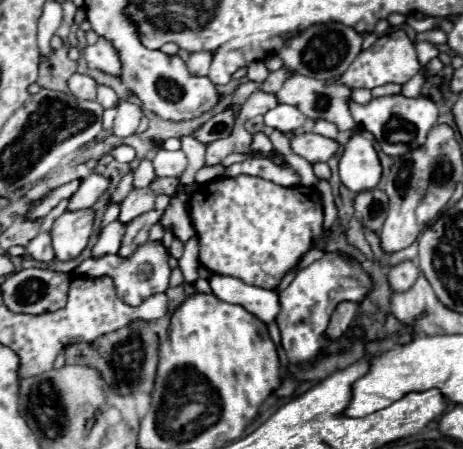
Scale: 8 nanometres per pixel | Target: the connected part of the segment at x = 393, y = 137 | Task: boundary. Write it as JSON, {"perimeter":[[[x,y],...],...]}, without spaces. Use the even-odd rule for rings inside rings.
{"perimeter":[[[390,95],[390,97],[372,99],[368,105],[358,105],[352,101],[352,117],[360,129],[370,131],[376,137],[376,141],[380,143],[380,147],[386,155],[402,157],[408,151],[414,151],[424,145],[426,135],[436,125],[438,107],[428,97],[406,99],[402,95]]]}

